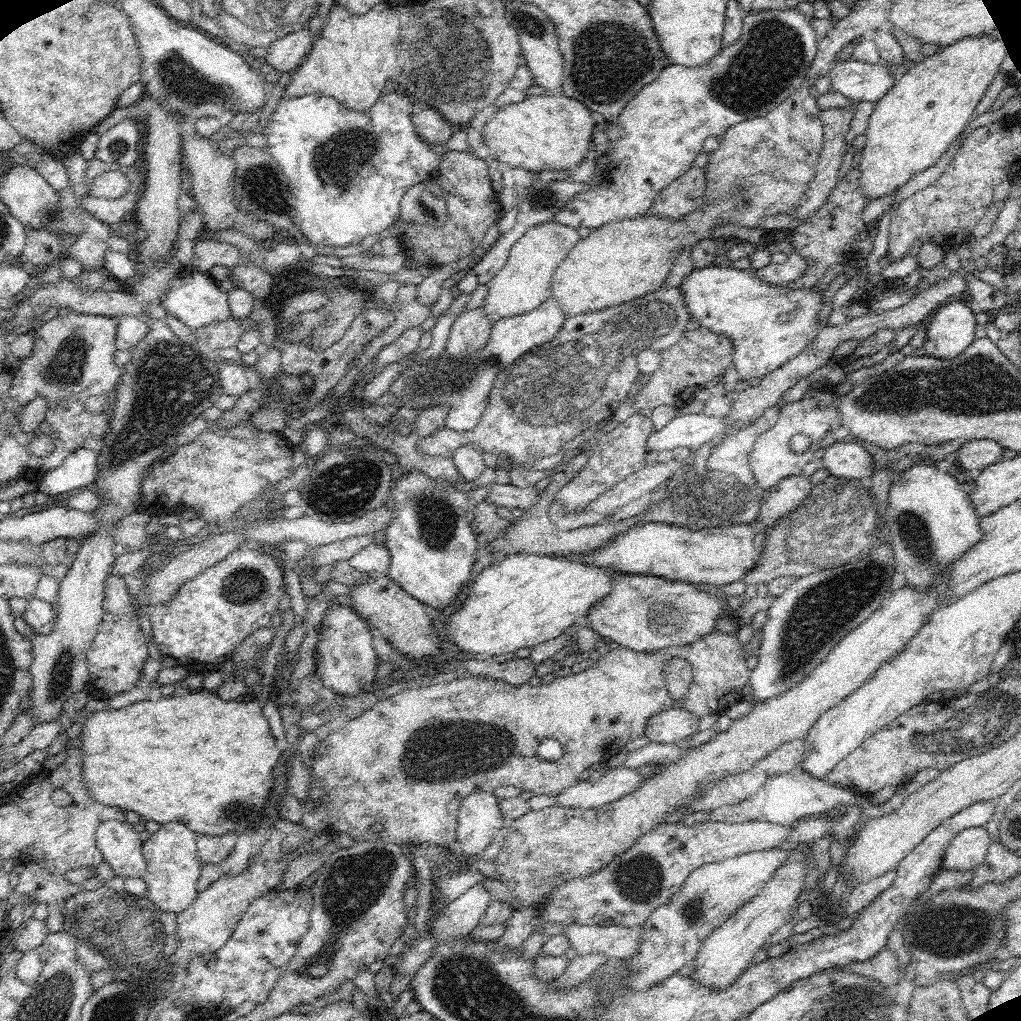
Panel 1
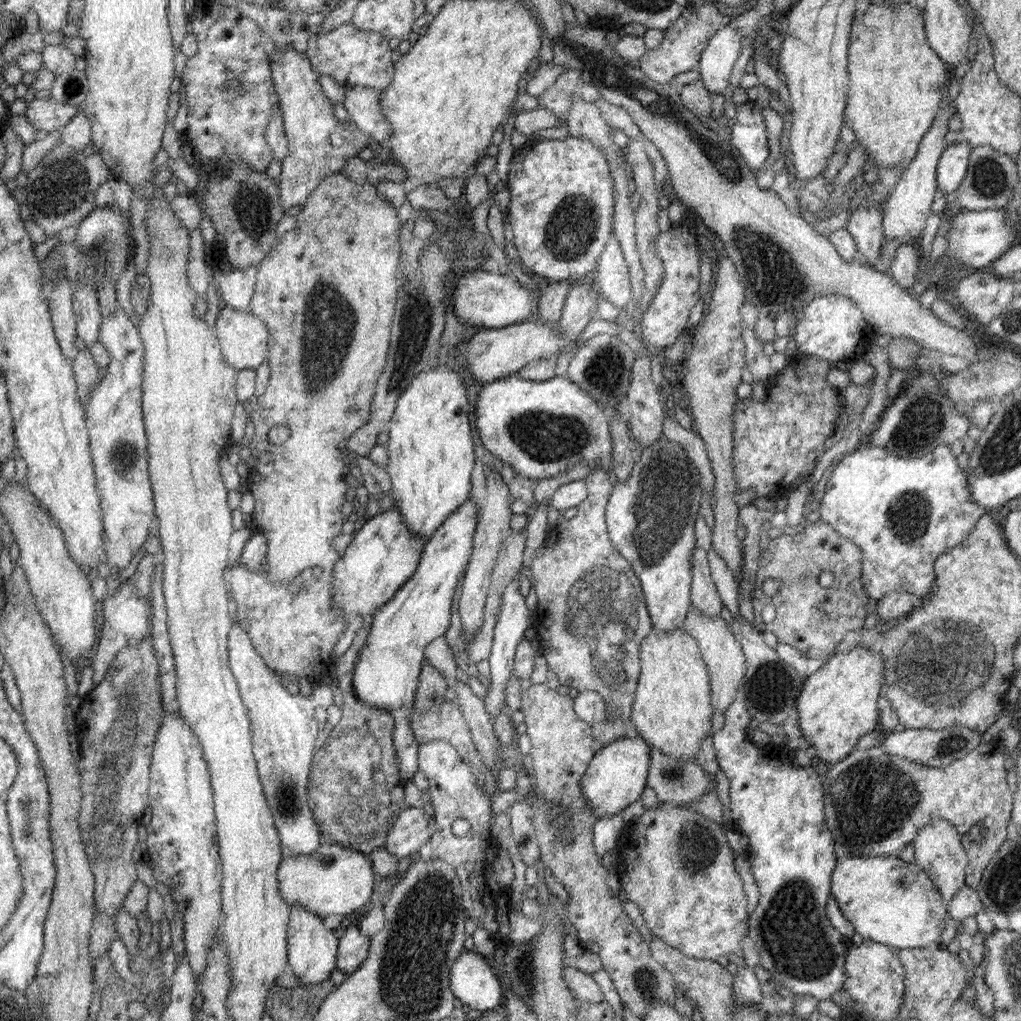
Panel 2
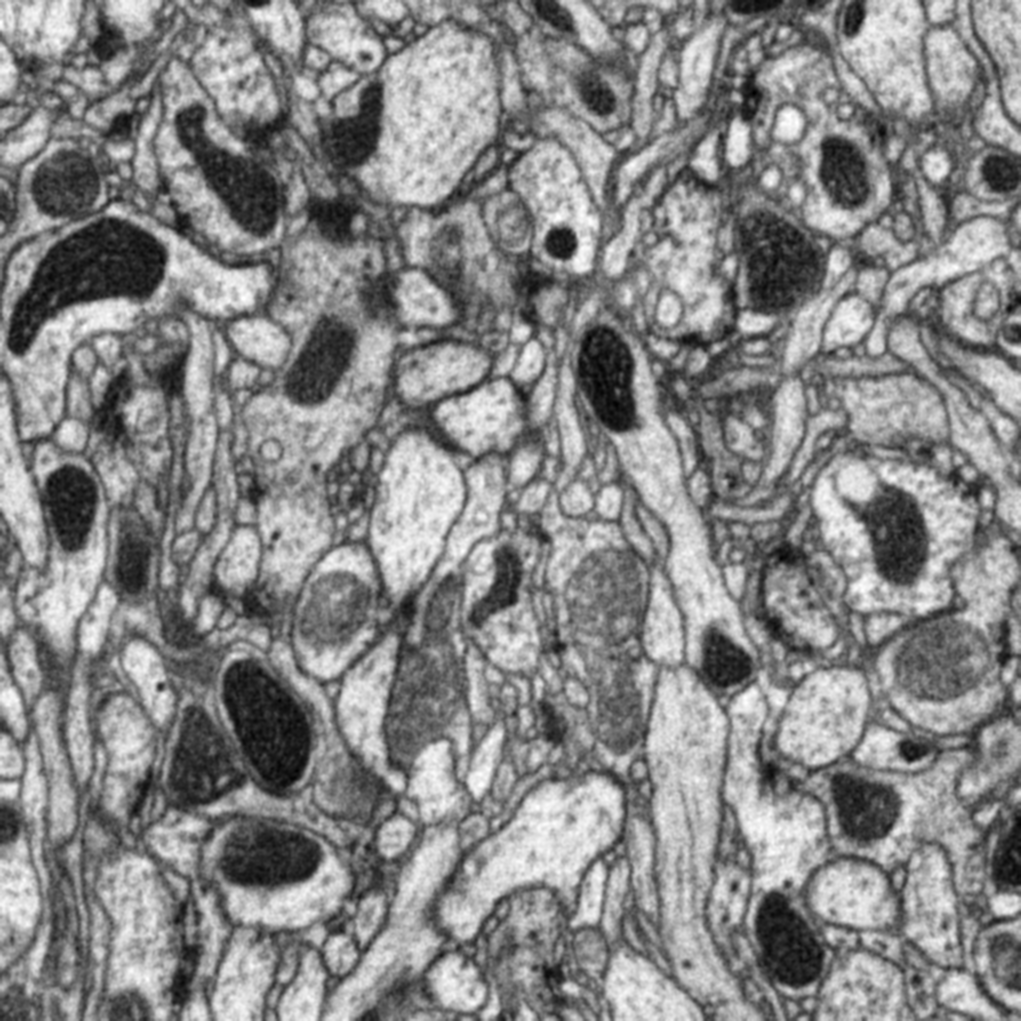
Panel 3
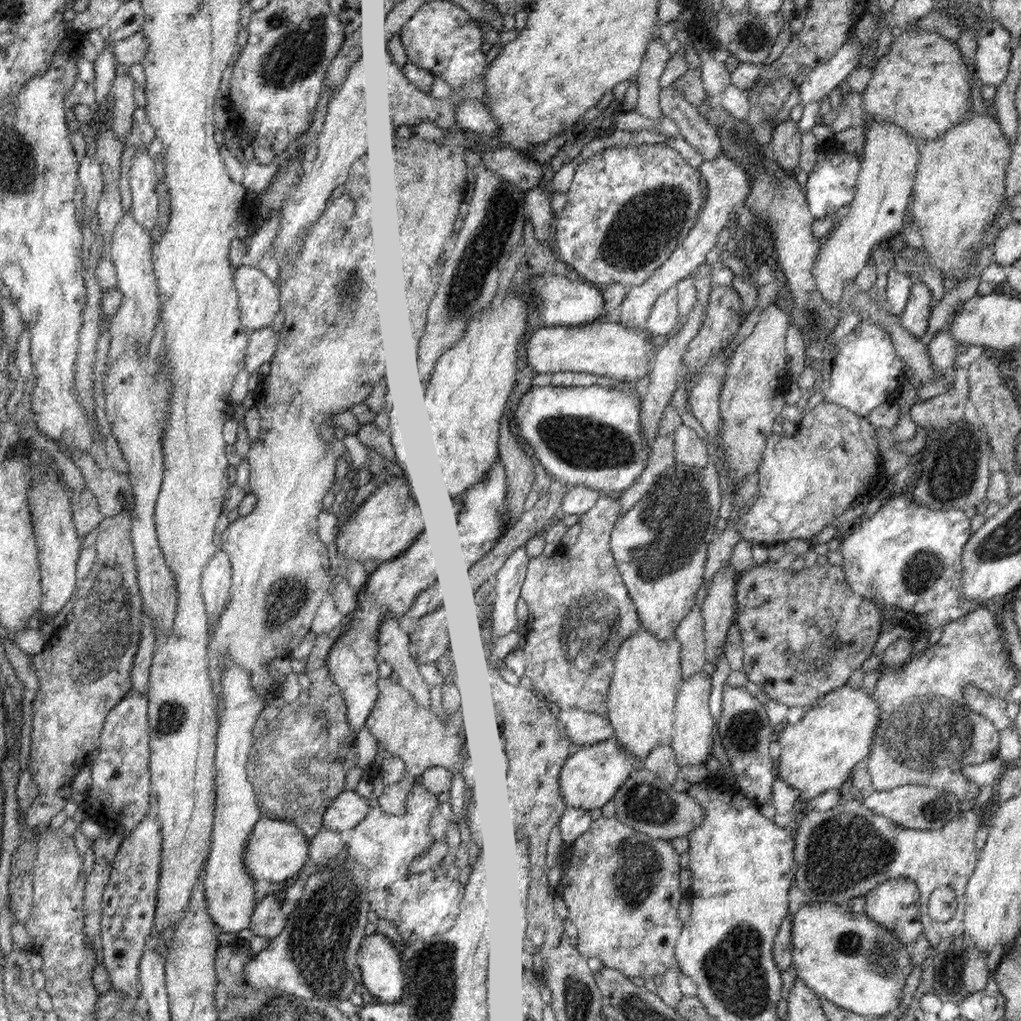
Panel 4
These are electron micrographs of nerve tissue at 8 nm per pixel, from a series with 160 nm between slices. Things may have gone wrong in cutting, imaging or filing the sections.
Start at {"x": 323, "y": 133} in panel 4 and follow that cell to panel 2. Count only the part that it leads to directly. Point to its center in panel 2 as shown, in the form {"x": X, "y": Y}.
{"x": 318, "y": 145}

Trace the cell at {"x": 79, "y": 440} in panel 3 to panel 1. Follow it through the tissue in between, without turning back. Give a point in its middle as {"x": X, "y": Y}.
{"x": 618, "y": 942}

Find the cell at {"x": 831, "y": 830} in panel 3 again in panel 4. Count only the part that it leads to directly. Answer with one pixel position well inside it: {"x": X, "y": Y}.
{"x": 842, "y": 854}

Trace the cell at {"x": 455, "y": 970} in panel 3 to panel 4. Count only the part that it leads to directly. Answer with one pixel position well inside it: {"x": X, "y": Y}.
{"x": 381, "y": 964}

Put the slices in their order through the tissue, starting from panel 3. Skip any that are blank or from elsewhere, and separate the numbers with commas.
3, 1, 2, 4

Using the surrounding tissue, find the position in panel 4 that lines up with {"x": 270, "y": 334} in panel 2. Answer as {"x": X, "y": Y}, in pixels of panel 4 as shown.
{"x": 289, "y": 298}

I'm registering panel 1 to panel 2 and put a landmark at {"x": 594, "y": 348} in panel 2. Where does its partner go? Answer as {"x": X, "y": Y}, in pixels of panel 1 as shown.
{"x": 328, "y": 511}

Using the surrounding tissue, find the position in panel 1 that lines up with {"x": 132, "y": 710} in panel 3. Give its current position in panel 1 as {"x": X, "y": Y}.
{"x": 862, "y": 755}

